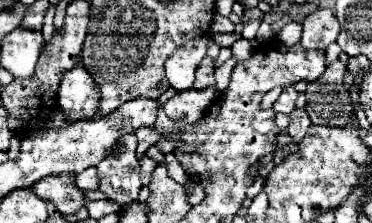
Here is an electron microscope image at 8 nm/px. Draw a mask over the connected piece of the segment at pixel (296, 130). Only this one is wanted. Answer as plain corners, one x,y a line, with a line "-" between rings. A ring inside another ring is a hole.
294,109
290,113
290,125
288,125
288,133
294,139
294,143
298,143
298,139
308,131
308,127
310,127
308,113
304,109

